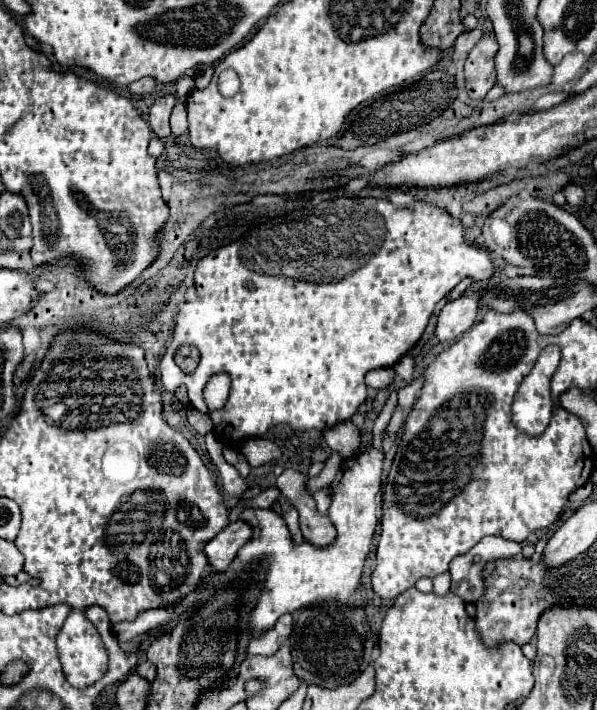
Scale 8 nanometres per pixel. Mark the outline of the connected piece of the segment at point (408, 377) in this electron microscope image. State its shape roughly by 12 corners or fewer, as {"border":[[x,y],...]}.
{"border":[[405,354],[393,366],[397,378],[413,382],[413,358]]}

